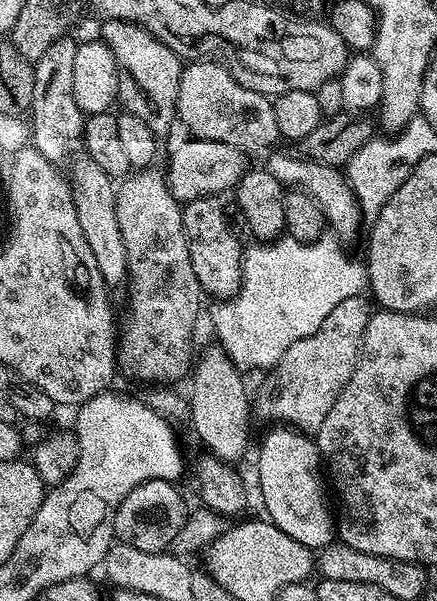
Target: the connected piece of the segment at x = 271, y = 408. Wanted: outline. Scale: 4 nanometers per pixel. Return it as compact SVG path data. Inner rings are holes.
M366 295L345 298L337 302L329 318L321 322L321 330L317 330L317 334L301 338L301 342L293 342L293 346L289 346L289 350L285 350L283 357L270 369L268 376L271 377L267 380L268 414L304 434L318 433L333 402L337 402L337 394L341 394L353 374L372 311L372 301Z

